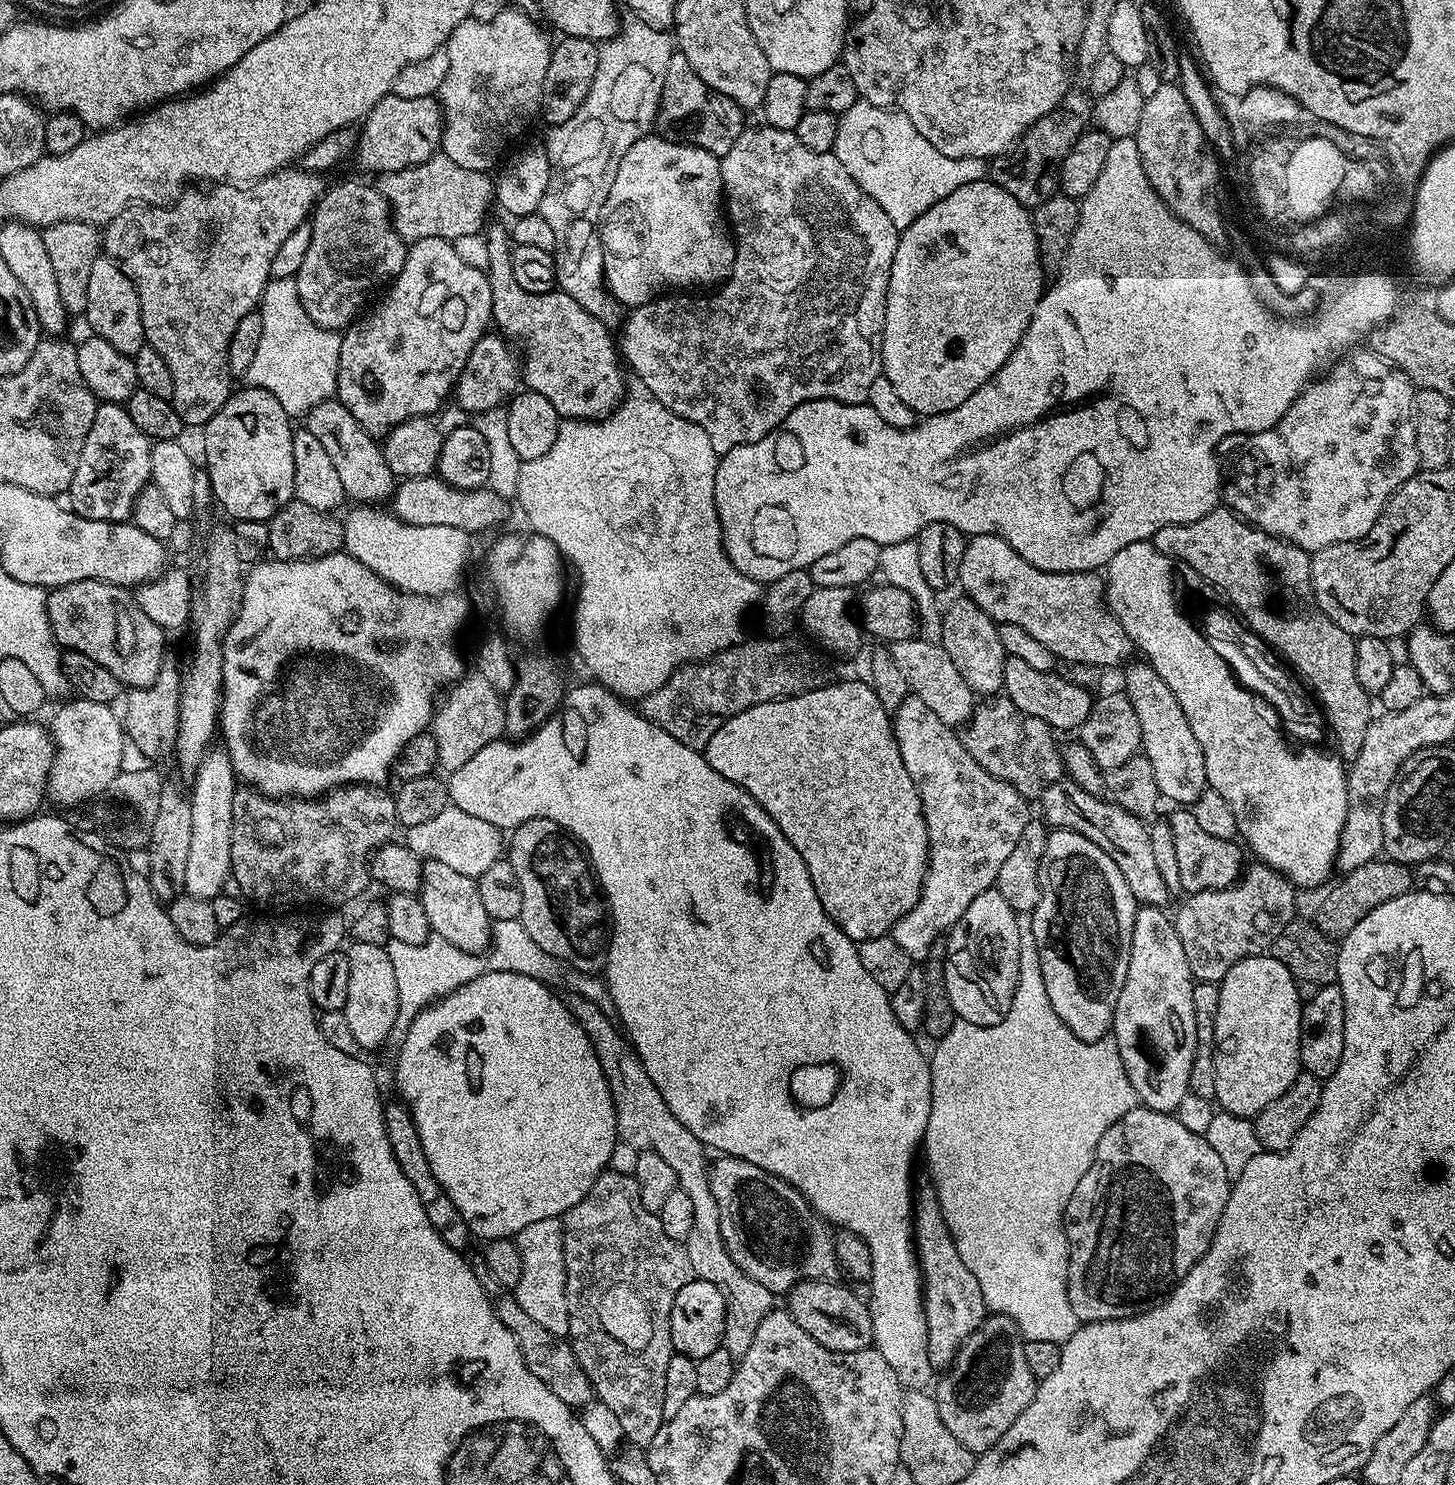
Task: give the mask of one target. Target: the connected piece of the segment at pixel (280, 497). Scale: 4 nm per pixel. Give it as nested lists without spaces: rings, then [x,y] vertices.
[[[244,386],[244,389],[233,391],[232,396],[210,418],[208,424],[203,425],[204,432],[204,464],[212,479],[215,503],[220,508],[224,507],[232,515],[233,521],[237,520],[262,520],[272,519],[280,507],[294,499],[294,431],[293,421],[282,410],[278,398],[261,388]]]

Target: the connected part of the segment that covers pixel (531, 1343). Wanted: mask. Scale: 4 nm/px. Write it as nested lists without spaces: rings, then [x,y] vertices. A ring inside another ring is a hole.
[[[504,1294],[500,1301],[495,1301],[494,1307],[502,1326],[506,1326],[506,1330],[510,1330],[514,1338],[518,1338],[522,1358],[526,1358],[526,1366],[530,1366],[539,1380],[546,1382],[546,1386],[550,1386],[550,1390],[554,1390],[554,1394],[558,1394],[558,1398],[562,1398],[562,1402],[566,1402],[574,1410],[582,1410],[587,1404],[593,1403],[590,1378],[586,1378],[586,1370],[582,1370],[571,1343],[565,1337],[550,1334],[550,1330],[542,1330],[542,1326],[538,1326],[534,1318],[528,1317],[526,1310],[522,1310],[522,1306],[518,1306],[511,1295]]]

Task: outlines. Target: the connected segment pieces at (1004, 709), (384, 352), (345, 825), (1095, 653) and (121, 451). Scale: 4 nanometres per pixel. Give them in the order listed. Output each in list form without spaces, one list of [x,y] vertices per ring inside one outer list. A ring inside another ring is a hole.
[[[996,698],[985,704],[988,704],[985,708],[984,705],[977,707],[972,719],[968,721],[962,732],[962,739],[970,758],[974,758],[974,762],[978,762],[982,770],[1014,786],[1014,790],[1018,790],[1018,794],[1024,796],[1029,802],[1035,801],[1035,796],[1036,799],[1043,797],[1047,788],[1065,779],[1062,748],[1059,743],[1056,745],[1057,733],[1050,725],[1042,722],[1042,718],[1030,718],[1022,714],[1007,698]]]
[[[442,238],[411,241],[402,270],[387,285],[383,296],[384,301],[372,313],[369,311],[361,315],[340,337],[335,395],[335,399],[354,414],[358,426],[374,438],[387,436],[392,429],[415,416],[435,417],[444,399],[453,395],[460,371],[470,358],[470,350],[474,350],[492,324],[492,299],[487,275],[462,262],[452,243]]]
[[[248,790],[237,795],[232,801],[232,833],[230,834],[230,858],[232,859],[231,879],[241,888],[249,901],[257,900],[260,904],[340,904],[343,900],[352,900],[367,884],[370,884],[370,857],[382,844],[393,839],[392,827],[397,827],[396,801],[391,795],[379,796],[376,790],[336,790],[323,798],[292,798],[287,802],[277,802],[265,798],[255,791]]]
[[[982,534],[981,536],[971,537],[964,545],[964,553],[962,554],[962,562],[960,563],[959,587],[964,587],[963,595],[967,599],[974,601],[985,614],[997,625],[1013,624],[1014,626],[1022,626],[1022,630],[1026,630],[1026,634],[1030,634],[1034,638],[1038,638],[1038,642],[1042,642],[1042,646],[1046,646],[1052,651],[1052,655],[1064,662],[1073,662],[1075,664],[1095,664],[1101,670],[1112,668],[1115,664],[1123,665],[1124,647],[1129,647],[1130,641],[1128,635],[1124,633],[1124,627],[1120,625],[1119,620],[1113,616],[1112,611],[1108,608],[1106,599],[1106,580],[1099,571],[1094,572],[1043,572],[1038,570],[1030,562],[1026,562],[1012,547],[1007,544],[1003,536],[995,536],[994,534]]]
[[[104,402],[97,407],[90,434],[82,446],[70,489],[72,511],[87,519],[127,521],[144,485],[151,481],[150,450],[153,441],[130,418],[120,402]]]

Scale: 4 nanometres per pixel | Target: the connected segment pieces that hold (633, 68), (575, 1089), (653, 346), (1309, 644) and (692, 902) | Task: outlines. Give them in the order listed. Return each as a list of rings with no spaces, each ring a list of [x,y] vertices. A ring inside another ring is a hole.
[[[628,18],[623,21],[622,27],[615,33],[610,40],[605,40],[599,45],[597,56],[598,64],[594,70],[594,78],[590,90],[586,94],[586,98],[578,106],[578,110],[568,120],[564,120],[561,124],[555,125],[551,129],[552,132],[548,136],[548,144],[546,143],[546,151],[549,160],[549,182],[545,192],[542,194],[540,207],[538,209],[542,218],[546,218],[546,222],[550,222],[550,227],[554,229],[554,242],[556,243],[556,282],[559,291],[570,294],[570,298],[574,298],[574,302],[578,302],[578,306],[582,306],[594,318],[598,319],[607,326],[612,326],[622,312],[621,305],[606,291],[604,282],[604,247],[600,241],[600,210],[604,207],[604,200],[610,194],[610,186],[614,186],[614,174],[618,170],[618,166],[622,162],[622,154],[626,154],[626,150],[635,140],[639,140],[641,135],[649,131],[648,128],[652,124],[652,119],[658,116],[660,112],[660,99],[662,98],[662,81],[666,78],[666,65],[670,63],[670,58],[674,51],[674,40],[667,31],[659,28],[651,28],[645,20],[637,20]]]
[[[484,972],[461,988],[455,988],[447,996],[437,999],[431,1006],[421,1008],[411,1017],[407,1021],[408,1029],[404,1032],[400,1053],[396,1056],[399,1099],[412,1114],[426,1162],[430,1164],[430,1170],[442,1190],[446,1190],[450,1202],[458,1206],[458,1214],[462,1214],[473,1237],[480,1242],[514,1238],[526,1230],[526,1226],[539,1222],[541,1218],[563,1217],[569,1208],[573,1208],[586,1195],[596,1177],[609,1167],[612,1148],[618,1141],[612,1091],[602,1074],[598,1054],[580,1023],[569,1012],[567,1003],[563,999],[560,1001],[547,986],[544,980],[535,980],[526,974]]]
[[[767,126],[759,127],[745,127],[742,135],[734,142],[734,146],[730,146],[730,150],[726,150],[726,154],[720,157],[720,173],[724,183],[726,216],[730,221],[730,231],[736,245],[736,257],[732,263],[732,271],[728,279],[723,281],[722,287],[716,290],[721,290],[721,292],[716,292],[713,296],[700,296],[704,294],[664,294],[655,300],[649,300],[647,304],[633,307],[631,309],[632,317],[628,320],[628,329],[624,332],[624,350],[622,346],[623,357],[625,354],[629,364],[636,371],[637,376],[635,377],[647,386],[649,394],[657,399],[658,402],[662,402],[662,405],[668,407],[674,414],[688,419],[698,426],[702,426],[702,430],[706,430],[706,438],[710,438],[710,446],[714,446],[714,450],[718,454],[734,450],[734,446],[758,442],[767,432],[773,431],[783,421],[784,417],[790,414],[790,410],[794,410],[799,404],[807,400],[837,400],[843,404],[862,404],[867,401],[870,394],[870,386],[874,382],[874,378],[882,375],[884,366],[882,362],[882,342],[884,341],[884,315],[886,314],[886,298],[888,297],[888,283],[890,282],[890,266],[894,262],[894,250],[898,250],[898,242],[900,241],[901,229],[894,226],[890,214],[886,214],[886,210],[882,210],[882,206],[878,206],[878,202],[874,202],[874,198],[867,196],[862,190],[862,186],[858,186],[858,182],[854,182],[854,178],[850,178],[850,174],[846,174],[846,166],[842,166],[842,162],[838,162],[836,156],[833,156],[831,152],[814,154],[814,150],[806,150],[806,146],[802,146],[802,142],[798,142],[795,132],[787,132],[786,130],[778,130]]]
[[[1217,506],[1194,522],[1162,526],[1150,542],[1162,554],[1197,572],[1215,591],[1217,588],[1237,608],[1243,623],[1301,672],[1328,719],[1335,751],[1345,762],[1356,760],[1374,711],[1368,701],[1370,693],[1362,690],[1354,670],[1356,640],[1342,626],[1330,622],[1312,599],[1311,555],[1253,528],[1227,506]]]
[[[587,682],[588,684],[580,684],[577,688],[568,688],[566,695],[562,701],[563,708],[558,718],[547,720],[545,724],[541,724],[535,732],[525,735],[523,738],[517,739],[515,742],[509,742],[507,739],[501,738],[490,742],[486,746],[482,746],[482,750],[478,750],[478,754],[474,754],[474,758],[470,758],[470,762],[466,762],[466,766],[458,766],[458,770],[454,770],[447,777],[448,799],[451,807],[458,810],[464,810],[466,814],[470,814],[473,818],[482,818],[482,822],[490,822],[495,828],[501,830],[515,830],[520,825],[521,820],[533,820],[541,816],[550,822],[558,822],[558,826],[562,826],[582,845],[593,869],[594,875],[604,893],[604,899],[608,905],[610,913],[610,939],[608,941],[608,962],[602,969],[603,979],[608,985],[608,998],[611,1007],[616,1007],[616,1012],[620,1015],[619,1023],[622,1025],[623,1031],[626,1033],[627,1039],[636,1050],[636,1056],[642,1062],[642,1066],[646,1070],[646,1074],[650,1074],[650,1078],[654,1082],[654,1086],[658,1086],[658,1090],[662,1094],[662,1098],[666,1102],[666,1106],[670,1106],[670,1114],[674,1114],[674,1118],[678,1118],[678,1122],[682,1122],[682,1126],[686,1126],[686,1130],[690,1130],[690,1134],[694,1134],[694,1138],[698,1138],[704,1143],[705,1149],[712,1150],[717,1148],[717,1153],[725,1156],[737,1156],[746,1162],[750,1162],[754,1166],[758,1166],[762,1170],[766,1170],[770,1174],[774,1174],[778,1178],[782,1178],[792,1188],[796,1188],[806,1198],[806,1202],[812,1207],[813,1212],[820,1217],[821,1220],[827,1222],[833,1229],[853,1232],[858,1238],[862,1238],[862,1242],[870,1250],[872,1255],[872,1265],[870,1267],[870,1277],[872,1276],[872,1285],[868,1288],[868,1320],[870,1331],[872,1333],[872,1344],[882,1354],[882,1358],[886,1358],[886,1362],[890,1362],[890,1366],[900,1377],[901,1385],[908,1390],[924,1390],[933,1383],[934,1369],[930,1366],[930,1358],[928,1357],[928,1331],[926,1330],[926,1314],[924,1313],[924,1278],[920,1275],[920,1261],[916,1254],[916,1241],[914,1239],[914,1188],[912,1192],[912,1163],[916,1160],[916,1152],[921,1151],[924,1143],[924,1131],[930,1122],[930,1106],[932,1105],[932,1065],[929,1057],[920,1053],[920,1048],[916,1045],[917,1037],[898,1023],[898,1018],[894,1018],[894,1010],[890,1010],[890,993],[882,990],[882,986],[878,986],[878,982],[874,982],[874,978],[870,978],[864,967],[862,967],[862,958],[860,957],[857,945],[848,935],[837,926],[833,920],[826,914],[826,910],[822,910],[822,902],[818,902],[818,894],[814,894],[814,882],[810,882],[810,874],[806,870],[806,862],[802,862],[802,854],[798,854],[798,850],[794,850],[794,846],[790,846],[790,842],[782,834],[782,830],[773,822],[766,814],[766,810],[762,810],[762,806],[758,806],[758,802],[754,802],[754,798],[748,792],[743,792],[734,782],[730,782],[726,778],[722,778],[722,774],[718,774],[718,770],[714,770],[714,766],[708,764],[708,759],[703,756],[697,749],[686,746],[682,742],[678,742],[678,738],[670,738],[670,734],[666,734],[666,730],[662,730],[656,724],[651,724],[639,711],[627,708],[625,701],[617,696],[614,692],[609,692],[607,688],[595,682]],[[733,812],[736,816],[744,819],[744,833],[741,834],[740,840],[735,840],[732,836],[727,836],[728,815]]]

